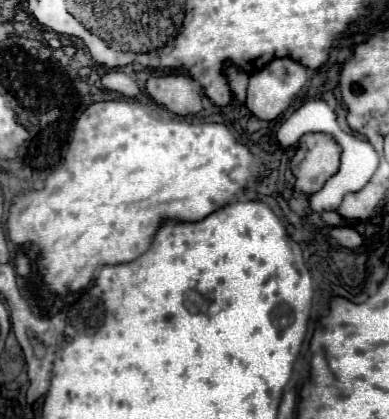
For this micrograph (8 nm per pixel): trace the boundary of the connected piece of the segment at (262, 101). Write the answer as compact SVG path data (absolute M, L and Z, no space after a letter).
M274 59L250 77L246 107L258 117L272 121L282 115L308 79L308 69L292 59Z

